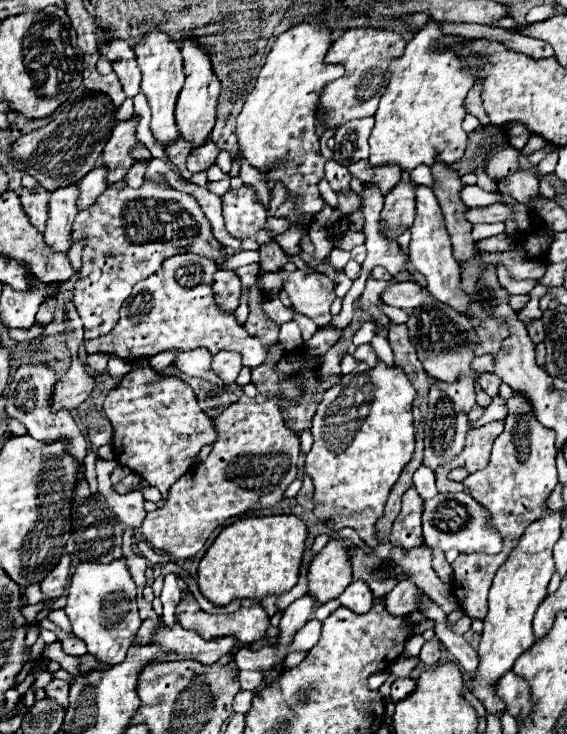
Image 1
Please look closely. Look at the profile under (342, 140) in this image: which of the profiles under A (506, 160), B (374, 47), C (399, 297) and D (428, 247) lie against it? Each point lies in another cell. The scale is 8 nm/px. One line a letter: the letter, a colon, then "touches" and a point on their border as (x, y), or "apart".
A: apart
B: touches (354, 119)
C: apart
D: apart

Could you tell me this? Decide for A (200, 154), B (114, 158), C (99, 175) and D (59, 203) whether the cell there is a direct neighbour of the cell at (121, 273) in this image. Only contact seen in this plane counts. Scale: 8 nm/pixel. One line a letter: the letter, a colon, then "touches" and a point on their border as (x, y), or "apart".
A: apart
B: touches (115, 181)
C: touches (95, 200)
D: touches (72, 223)

